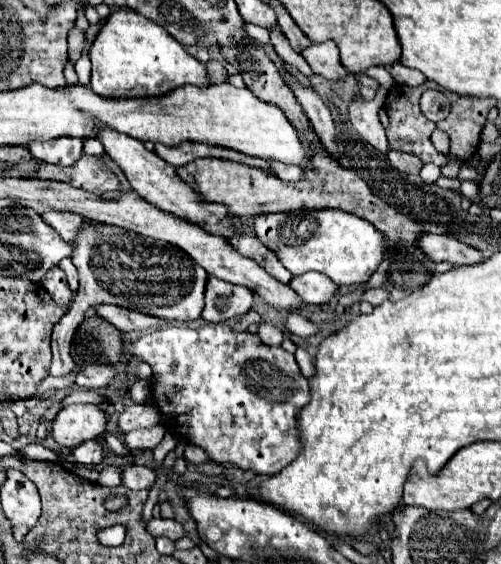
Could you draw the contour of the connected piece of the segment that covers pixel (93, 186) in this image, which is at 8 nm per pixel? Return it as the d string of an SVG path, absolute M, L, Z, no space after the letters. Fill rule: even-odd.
M83 154L73 166L43 164L37 170L37 178L69 182L71 186L91 190L93 194L105 194L109 190L121 188L117 174L105 164L105 160L101 156L89 156L89 154Z

